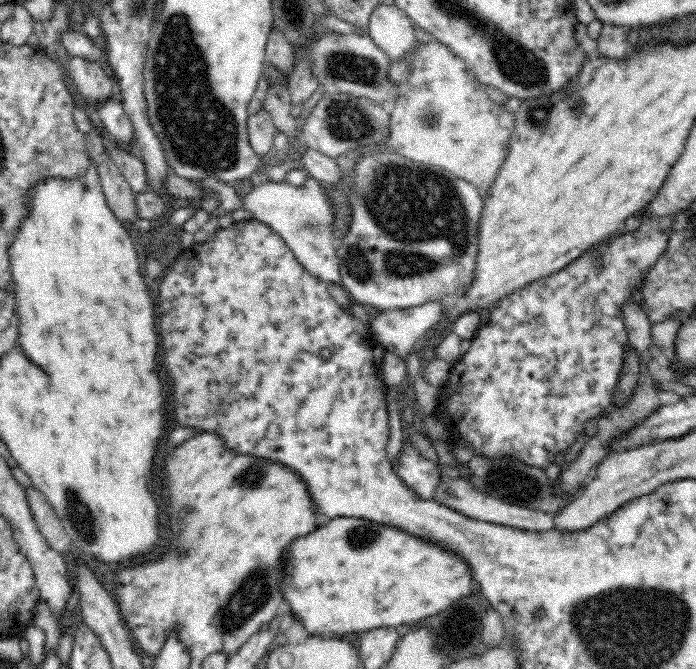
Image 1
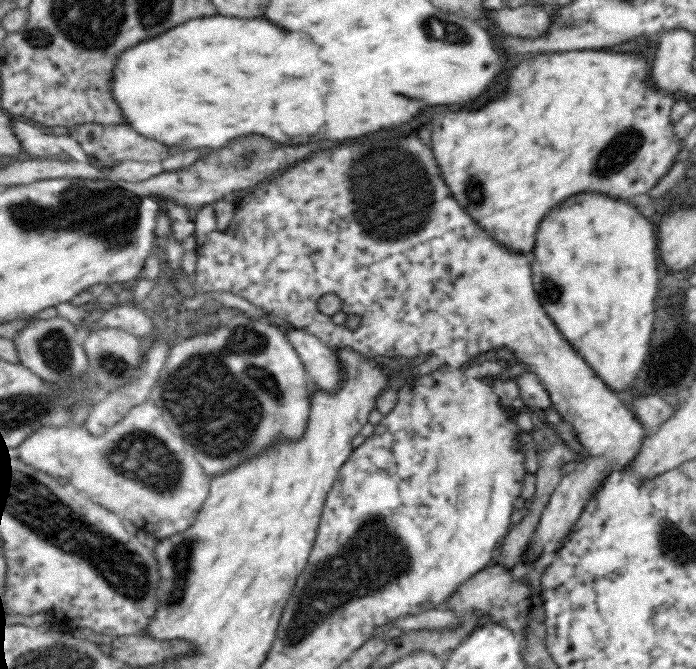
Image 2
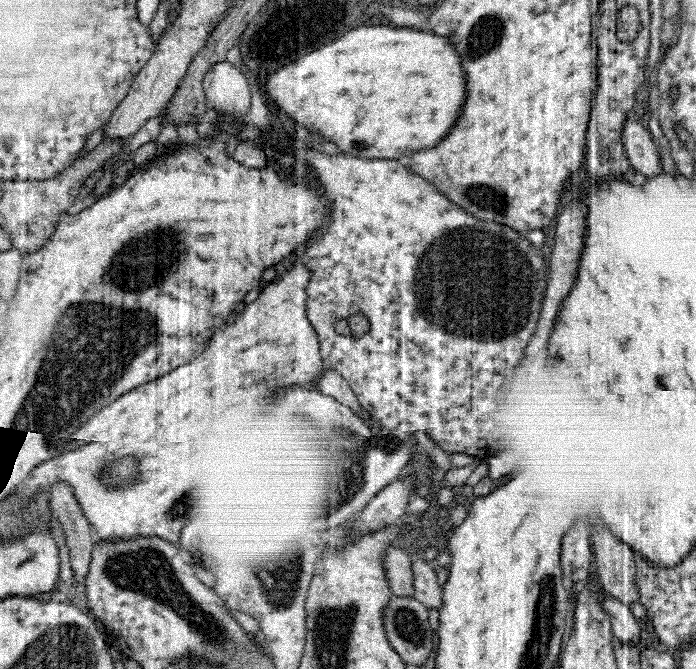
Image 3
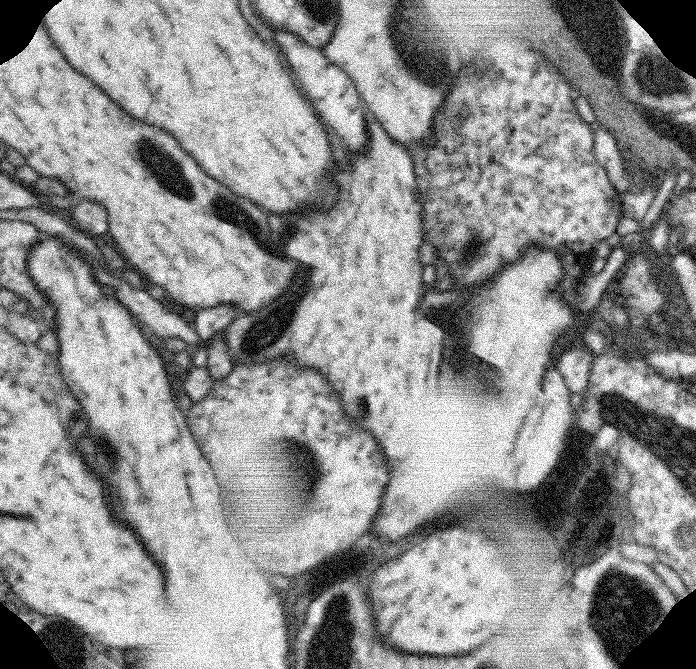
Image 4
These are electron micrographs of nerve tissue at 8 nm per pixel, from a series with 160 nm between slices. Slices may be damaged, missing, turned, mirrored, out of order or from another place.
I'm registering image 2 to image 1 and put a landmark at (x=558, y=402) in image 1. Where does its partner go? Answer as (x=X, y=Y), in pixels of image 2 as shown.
(x=448, y=514)

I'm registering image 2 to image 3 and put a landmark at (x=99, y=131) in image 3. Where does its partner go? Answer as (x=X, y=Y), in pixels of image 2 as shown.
(x=574, y=518)

